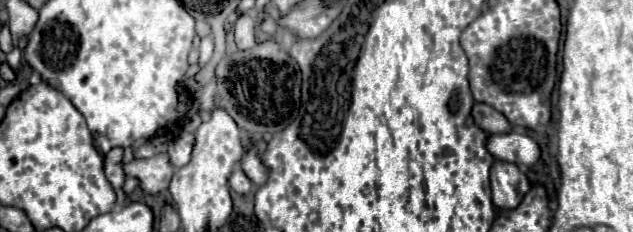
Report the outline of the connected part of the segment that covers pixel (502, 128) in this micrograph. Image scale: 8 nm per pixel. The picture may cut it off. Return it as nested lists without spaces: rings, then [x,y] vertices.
[[[474,103],[472,117],[474,117],[474,123],[486,133],[508,133],[512,129],[508,119],[504,119],[504,115],[500,115],[494,107],[486,103]]]

